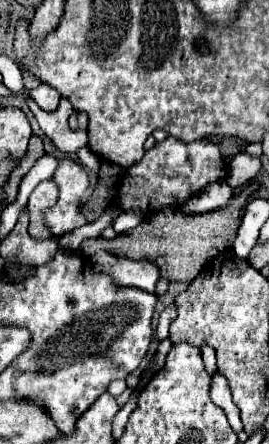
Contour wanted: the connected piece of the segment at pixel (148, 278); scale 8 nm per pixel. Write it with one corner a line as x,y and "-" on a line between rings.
104,250
92,256
94,268
104,274
114,274
114,280
120,286
138,286
140,290
156,294
156,282
160,278
158,264
152,260
124,260
118,256
112,256

